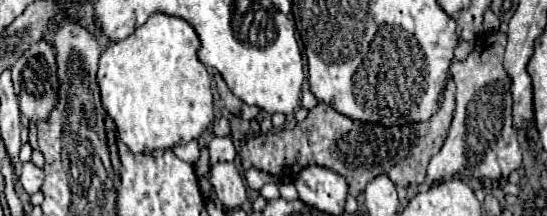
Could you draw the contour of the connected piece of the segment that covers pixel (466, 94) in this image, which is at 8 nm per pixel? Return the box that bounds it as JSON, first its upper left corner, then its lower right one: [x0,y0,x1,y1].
[425,32,521,186]

